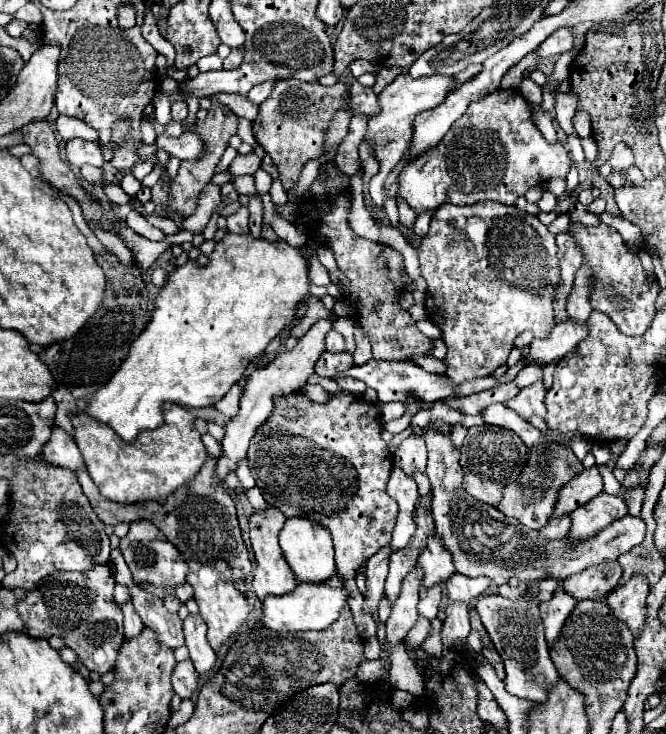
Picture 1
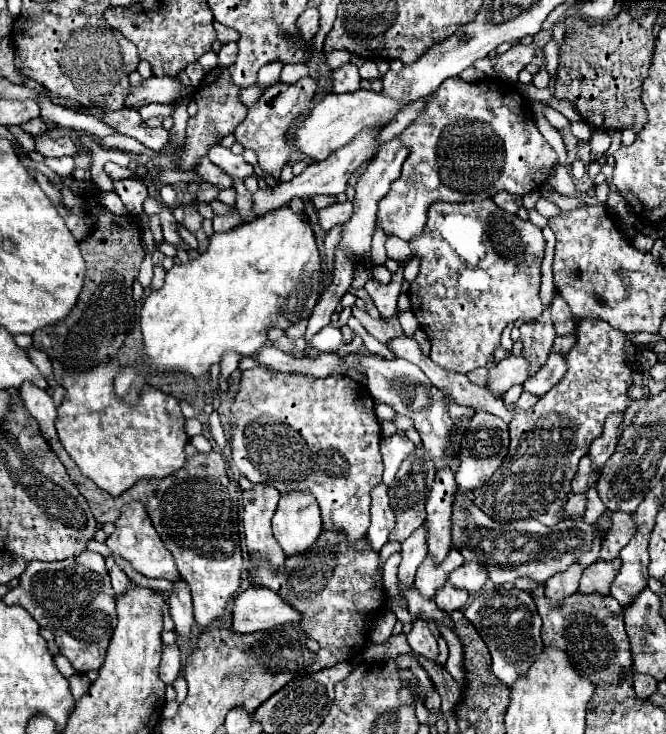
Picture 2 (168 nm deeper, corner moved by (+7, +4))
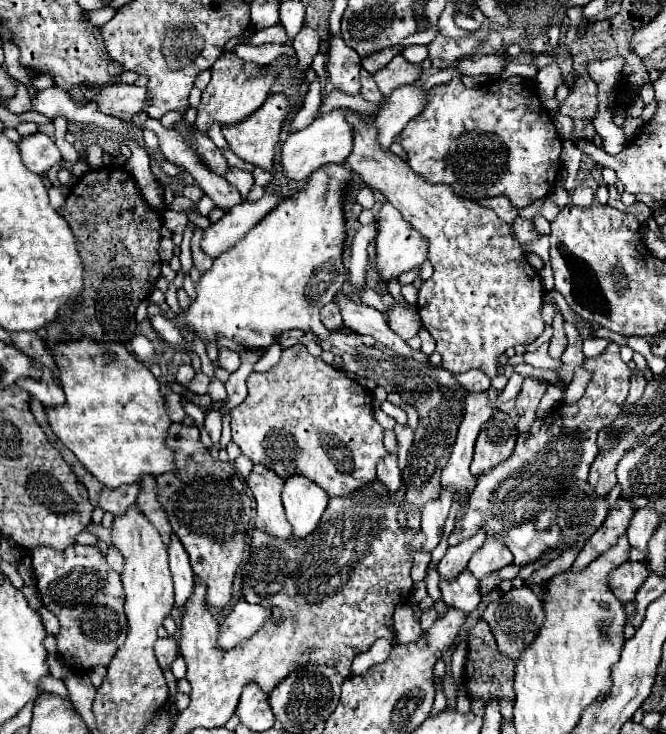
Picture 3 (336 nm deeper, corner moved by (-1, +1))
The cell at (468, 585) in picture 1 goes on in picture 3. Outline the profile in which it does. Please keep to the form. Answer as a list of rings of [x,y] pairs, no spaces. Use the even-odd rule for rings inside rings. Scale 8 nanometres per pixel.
[[[487,538],[485,544],[475,552],[475,556],[471,556],[467,570],[477,578],[485,578],[489,576],[493,570],[499,570],[507,564],[513,562],[513,554],[511,550],[501,542],[501,540],[493,540]]]

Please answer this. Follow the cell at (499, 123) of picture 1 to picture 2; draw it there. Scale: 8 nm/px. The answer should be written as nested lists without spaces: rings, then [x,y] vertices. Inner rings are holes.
[[[453,77],[443,81],[423,113],[399,137],[409,149],[409,157],[405,159],[401,177],[391,185],[387,197],[379,201],[377,219],[385,235],[397,235],[403,241],[411,241],[413,237],[421,235],[427,221],[427,209],[433,201],[483,201],[499,191],[525,195],[539,191],[539,187],[557,167],[557,153],[535,127],[533,117],[529,117],[525,109],[521,93],[513,85],[501,81],[497,83],[493,79],[467,83],[461,77]]]

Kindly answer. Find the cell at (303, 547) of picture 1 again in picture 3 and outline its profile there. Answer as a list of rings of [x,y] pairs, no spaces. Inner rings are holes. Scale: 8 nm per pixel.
[[[289,476],[283,486],[283,506],[297,538],[311,534],[329,502],[329,496],[305,476]]]

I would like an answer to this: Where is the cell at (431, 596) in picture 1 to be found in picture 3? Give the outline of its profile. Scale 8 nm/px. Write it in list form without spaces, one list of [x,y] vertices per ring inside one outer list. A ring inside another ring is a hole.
[[[477,532],[477,534],[471,536],[469,540],[463,540],[463,542],[459,542],[457,546],[449,546],[447,554],[445,554],[443,560],[439,562],[439,574],[441,574],[441,578],[449,578],[449,580],[457,578],[457,574],[467,568],[467,562],[469,562],[469,558],[471,558],[471,554],[473,554],[479,546],[483,546],[485,538],[487,538],[485,532]]]

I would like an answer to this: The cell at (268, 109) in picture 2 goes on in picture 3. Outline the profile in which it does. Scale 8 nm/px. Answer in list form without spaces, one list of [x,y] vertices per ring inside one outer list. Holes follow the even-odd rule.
[[[271,94],[263,106],[259,110],[255,110],[251,116],[247,116],[247,120],[241,120],[239,124],[227,126],[223,128],[223,138],[227,140],[229,148],[245,162],[259,166],[263,170],[271,170],[273,168],[273,156],[277,152],[279,146],[279,132],[281,132],[281,122],[289,110],[289,100],[285,94]]]

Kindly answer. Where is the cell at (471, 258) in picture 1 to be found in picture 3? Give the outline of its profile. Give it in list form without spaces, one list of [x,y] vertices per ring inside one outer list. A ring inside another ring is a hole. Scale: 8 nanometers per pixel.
[[[349,112],[347,120],[355,124],[355,140],[353,152],[347,156],[345,164],[357,172],[369,188],[381,192],[385,200],[403,214],[411,228],[415,228],[429,242],[427,260],[433,264],[433,276],[423,280],[417,306],[423,328],[433,336],[437,352],[443,358],[441,366],[449,372],[467,372],[471,368],[479,368],[489,378],[495,378],[497,358],[515,344],[525,346],[535,342],[545,328],[541,320],[545,290],[539,274],[527,262],[519,240],[513,238],[511,224],[505,224],[491,208],[485,208],[463,196],[455,196],[447,184],[431,184],[423,180],[411,172],[409,164],[395,156],[389,148],[379,148],[379,140],[375,140],[375,120],[359,120],[359,112]]]

